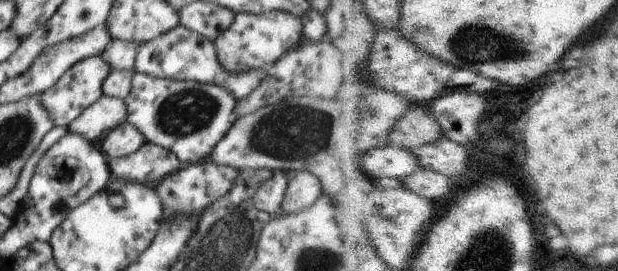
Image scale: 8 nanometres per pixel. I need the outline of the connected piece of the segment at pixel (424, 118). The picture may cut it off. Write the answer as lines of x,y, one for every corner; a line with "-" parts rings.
412,105
392,129
390,146
412,151
442,139
445,139
444,129
436,116
424,107

